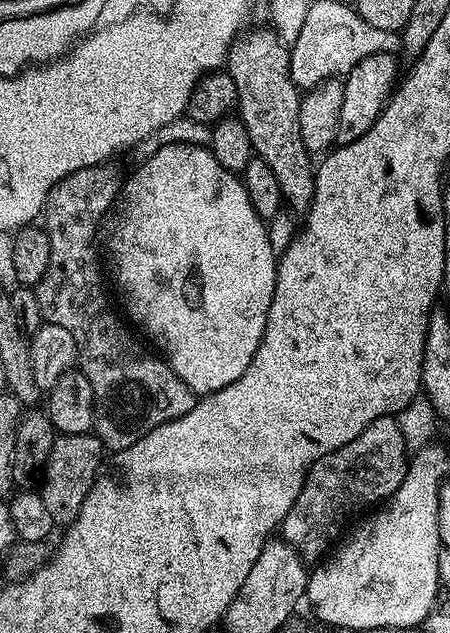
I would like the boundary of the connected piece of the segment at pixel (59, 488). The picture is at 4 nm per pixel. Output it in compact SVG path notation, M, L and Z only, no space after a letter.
M58 434L54 438L51 445L51 453L47 457L43 468L43 476L41 487L39 483L39 494L43 501L43 506L47 508L47 513L51 513L51 521L58 528L64 529L75 521L75 517L79 517L79 513L83 509L83 501L87 497L87 493L91 489L93 480L98 478L101 467L101 451L103 452L103 444L96 434L88 435L63 435Z

